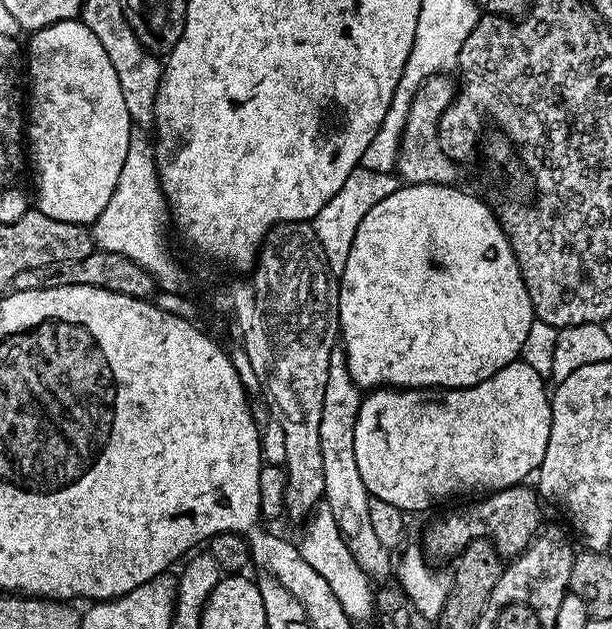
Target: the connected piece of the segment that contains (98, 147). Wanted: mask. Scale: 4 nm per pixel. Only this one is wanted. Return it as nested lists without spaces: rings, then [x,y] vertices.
[[[68,19],[58,21],[52,25],[35,31],[29,38],[30,44],[26,46],[26,76],[30,78],[30,108],[26,114],[25,141],[28,147],[29,157],[38,163],[38,170],[42,176],[42,181],[38,184],[37,209],[44,215],[50,216],[54,220],[63,220],[66,223],[78,223],[80,225],[91,225],[96,222],[98,216],[102,214],[106,205],[109,204],[114,188],[118,184],[118,176],[121,175],[122,165],[125,164],[126,153],[129,147],[130,136],[134,132],[134,123],[126,109],[126,100],[123,99],[121,84],[118,82],[117,72],[110,61],[110,56],[106,55],[106,50],[99,43],[98,38],[87,28],[82,20]]]

